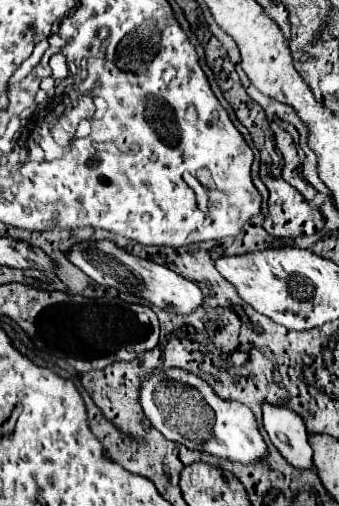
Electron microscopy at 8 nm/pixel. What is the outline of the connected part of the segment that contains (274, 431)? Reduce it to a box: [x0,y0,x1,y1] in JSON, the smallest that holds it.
[264,405,314,471]

